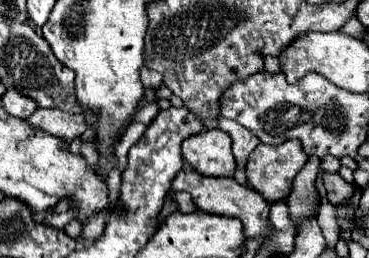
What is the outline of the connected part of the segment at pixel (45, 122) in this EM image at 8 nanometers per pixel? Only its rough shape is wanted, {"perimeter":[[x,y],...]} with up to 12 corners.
{"perimeter":[[37,108],[27,120],[71,142],[89,128],[85,114]]}

